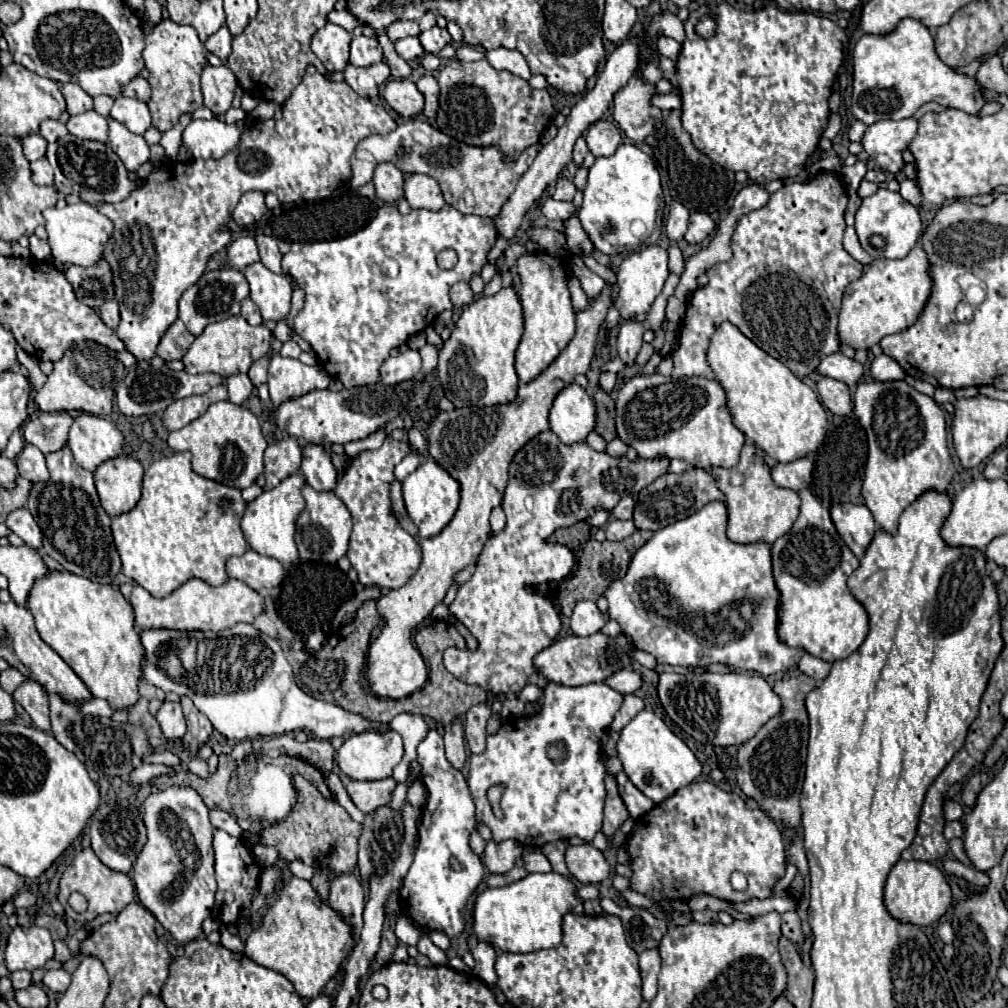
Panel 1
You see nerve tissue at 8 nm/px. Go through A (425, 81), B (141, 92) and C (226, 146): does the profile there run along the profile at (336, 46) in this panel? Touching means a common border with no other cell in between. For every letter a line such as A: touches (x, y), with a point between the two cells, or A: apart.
A: apart
B: apart
C: apart

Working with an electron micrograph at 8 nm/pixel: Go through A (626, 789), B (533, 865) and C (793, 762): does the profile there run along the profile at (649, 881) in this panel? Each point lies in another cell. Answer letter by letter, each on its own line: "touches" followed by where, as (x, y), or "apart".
A: touches (645, 813)
B: apart
C: touches (769, 815)

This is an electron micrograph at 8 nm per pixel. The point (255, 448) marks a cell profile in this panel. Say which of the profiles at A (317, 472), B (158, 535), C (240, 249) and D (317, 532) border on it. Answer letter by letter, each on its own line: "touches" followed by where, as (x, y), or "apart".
A: apart
B: touches (203, 475)
C: apart
D: apart

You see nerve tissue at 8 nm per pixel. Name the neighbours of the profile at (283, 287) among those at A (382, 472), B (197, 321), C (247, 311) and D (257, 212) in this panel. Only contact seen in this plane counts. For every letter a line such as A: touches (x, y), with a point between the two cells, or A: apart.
A: apart
B: touches (247, 282)
C: touches (258, 308)
D: apart

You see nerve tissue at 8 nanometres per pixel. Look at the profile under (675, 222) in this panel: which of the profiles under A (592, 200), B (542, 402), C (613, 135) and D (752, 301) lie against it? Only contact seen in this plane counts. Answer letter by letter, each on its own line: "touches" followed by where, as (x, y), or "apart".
A: touches (663, 225)
B: apart
C: apart
D: apart

